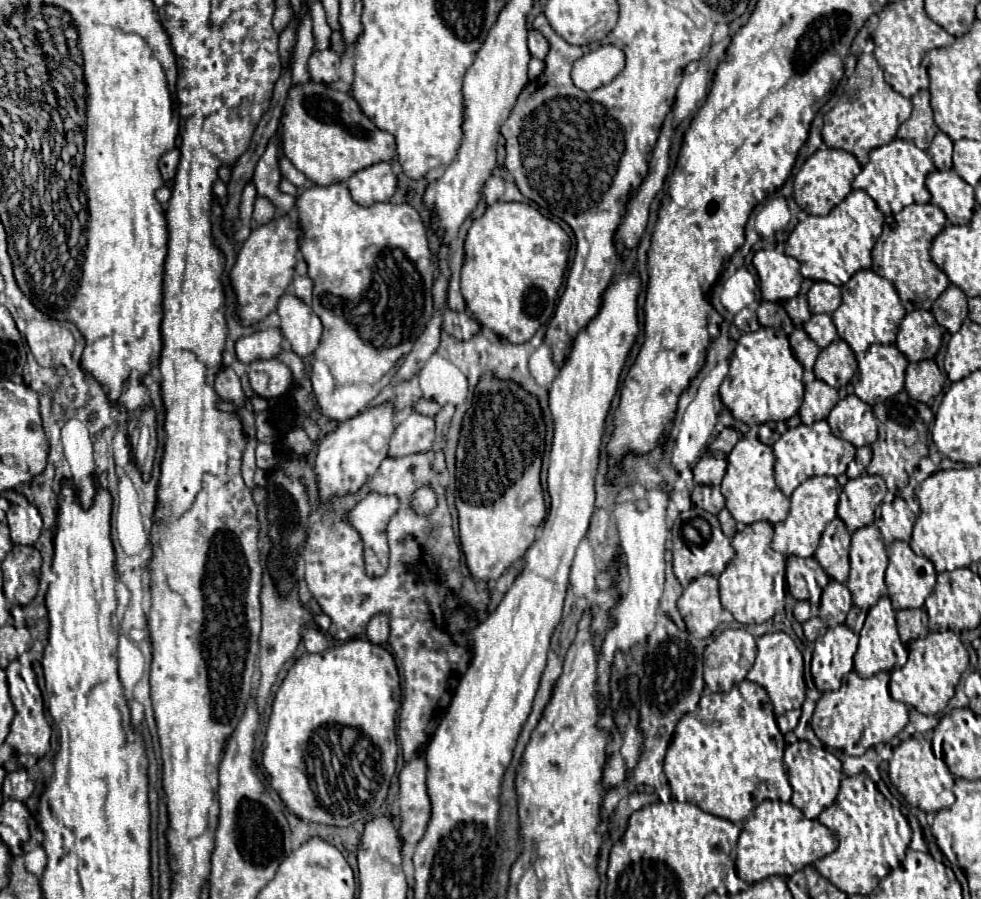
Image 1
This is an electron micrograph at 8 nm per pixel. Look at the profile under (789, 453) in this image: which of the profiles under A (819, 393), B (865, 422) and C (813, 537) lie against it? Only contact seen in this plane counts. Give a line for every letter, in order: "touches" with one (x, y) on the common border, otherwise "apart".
A: touches (813, 422)
B: touches (839, 437)
C: touches (810, 477)

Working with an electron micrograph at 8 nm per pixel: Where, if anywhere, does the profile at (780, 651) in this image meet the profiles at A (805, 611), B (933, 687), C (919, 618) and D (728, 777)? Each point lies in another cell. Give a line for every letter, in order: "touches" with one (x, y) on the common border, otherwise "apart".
A: apart
B: apart
C: apart
D: touches (766, 692)

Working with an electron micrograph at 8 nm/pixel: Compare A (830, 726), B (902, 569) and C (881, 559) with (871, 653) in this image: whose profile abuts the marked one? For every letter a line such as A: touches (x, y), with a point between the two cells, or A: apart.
A: touches (871, 676)
B: touches (891, 602)
C: touches (875, 602)

